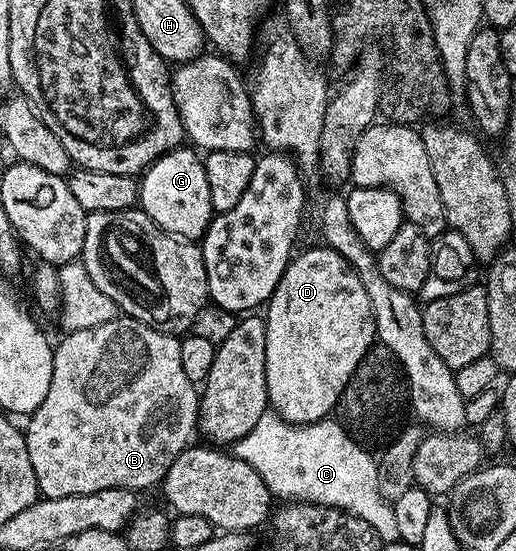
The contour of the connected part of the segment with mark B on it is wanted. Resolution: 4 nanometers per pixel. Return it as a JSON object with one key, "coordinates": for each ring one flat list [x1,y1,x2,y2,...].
{"coordinates":[[118,316,98,328,73,330,63,335,60,346,55,347,52,355,52,375,50,376,50,392,46,392,46,400,27,419,26,448,30,452,30,464,34,464,36,489,43,497,61,498,62,496,78,496,90,492,102,492,106,488,120,488,122,490,135,490,143,492,151,486,159,487,164,481,170,464,183,450,187,450,193,441,192,433,198,430,200,417,200,394,197,383,186,376,182,368,182,352,180,351,180,338,175,334,163,334,160,330,150,328,138,320,127,316]]}

